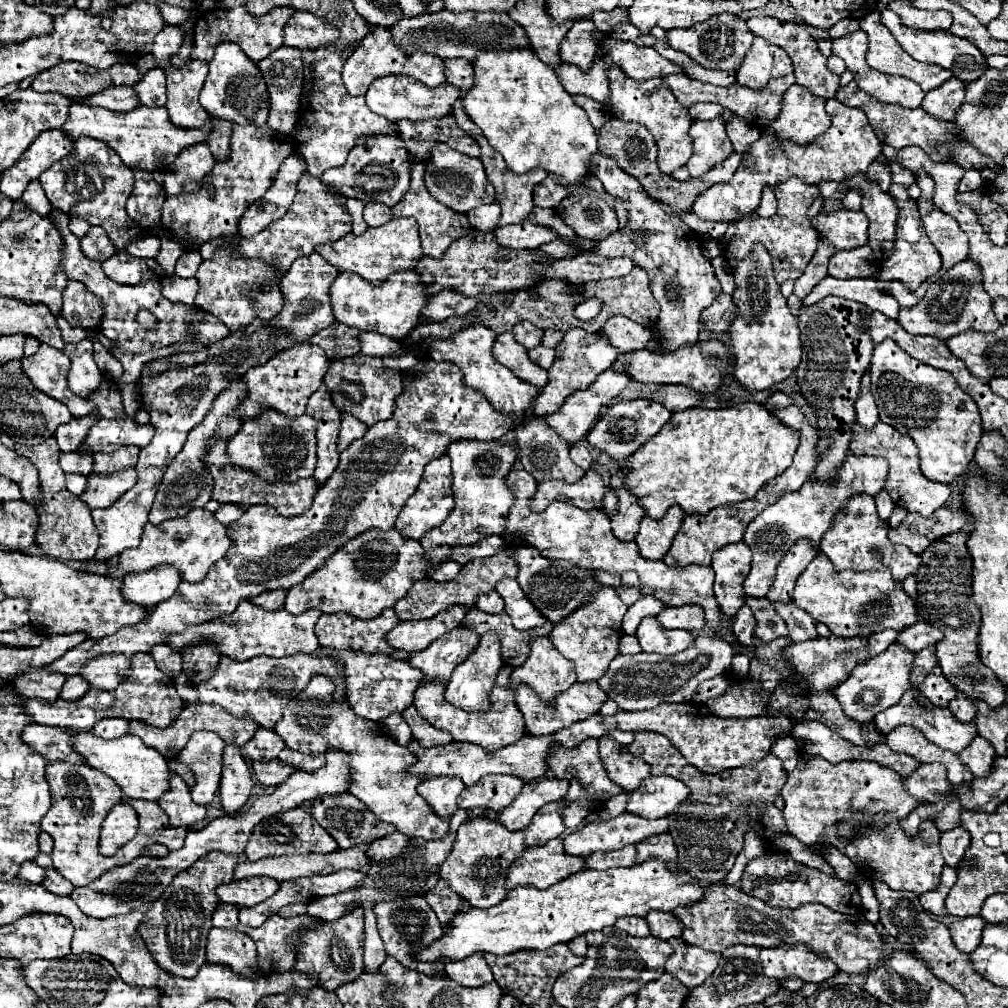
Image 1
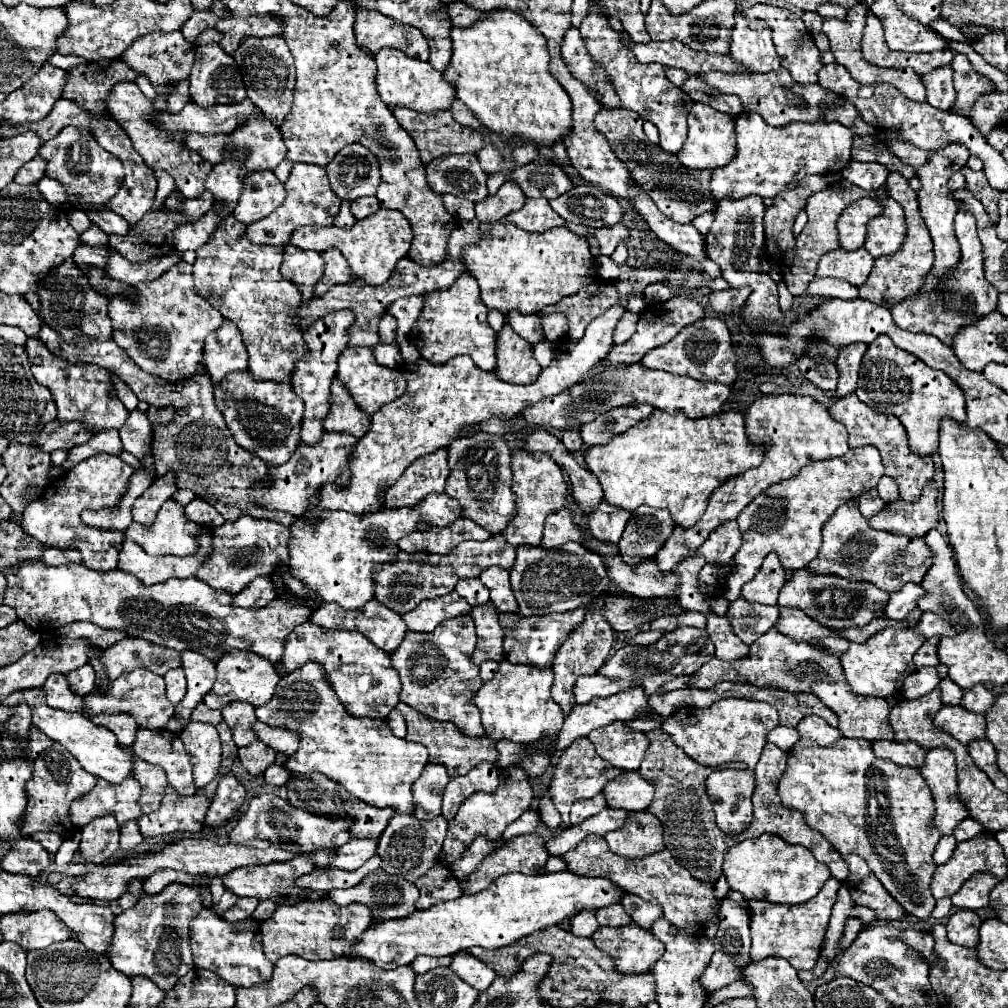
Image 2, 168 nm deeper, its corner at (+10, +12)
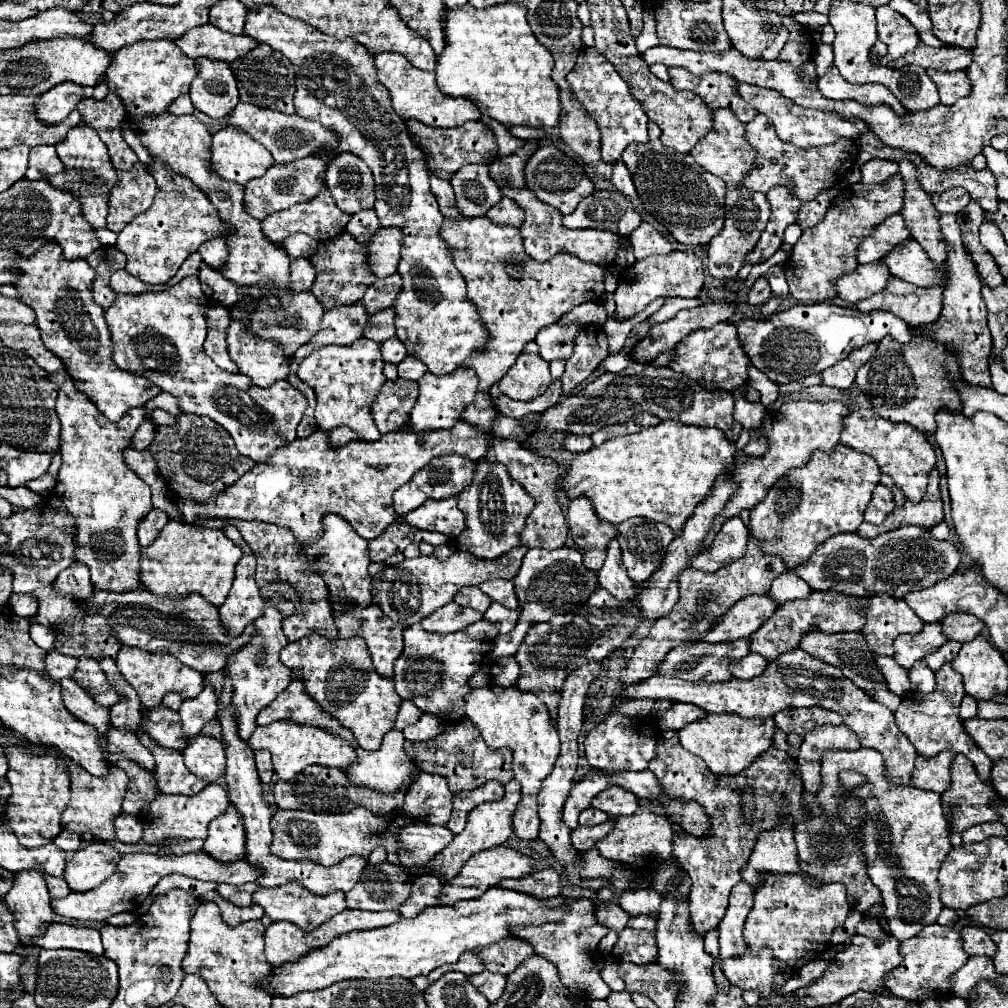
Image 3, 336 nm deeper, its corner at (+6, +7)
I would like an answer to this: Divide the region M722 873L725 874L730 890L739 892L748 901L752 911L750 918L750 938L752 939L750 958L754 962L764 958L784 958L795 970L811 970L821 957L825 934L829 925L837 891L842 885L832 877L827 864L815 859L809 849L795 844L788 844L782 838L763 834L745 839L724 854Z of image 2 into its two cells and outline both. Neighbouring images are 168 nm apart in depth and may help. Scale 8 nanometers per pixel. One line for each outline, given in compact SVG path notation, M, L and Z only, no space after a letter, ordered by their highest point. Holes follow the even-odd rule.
M771 834L745 839L727 849L722 873L730 890L742 894L745 901L767 900L776 905L803 905L817 896L825 882L832 878L827 864L816 860L809 849L788 844Z
M835 877L825 882L822 890L803 902L803 905L776 905L767 900L748 901L752 911L750 918L750 938L752 939L750 958L754 962L764 958L784 958L795 970L811 970L821 957L825 934L829 925L837 891L842 885Z

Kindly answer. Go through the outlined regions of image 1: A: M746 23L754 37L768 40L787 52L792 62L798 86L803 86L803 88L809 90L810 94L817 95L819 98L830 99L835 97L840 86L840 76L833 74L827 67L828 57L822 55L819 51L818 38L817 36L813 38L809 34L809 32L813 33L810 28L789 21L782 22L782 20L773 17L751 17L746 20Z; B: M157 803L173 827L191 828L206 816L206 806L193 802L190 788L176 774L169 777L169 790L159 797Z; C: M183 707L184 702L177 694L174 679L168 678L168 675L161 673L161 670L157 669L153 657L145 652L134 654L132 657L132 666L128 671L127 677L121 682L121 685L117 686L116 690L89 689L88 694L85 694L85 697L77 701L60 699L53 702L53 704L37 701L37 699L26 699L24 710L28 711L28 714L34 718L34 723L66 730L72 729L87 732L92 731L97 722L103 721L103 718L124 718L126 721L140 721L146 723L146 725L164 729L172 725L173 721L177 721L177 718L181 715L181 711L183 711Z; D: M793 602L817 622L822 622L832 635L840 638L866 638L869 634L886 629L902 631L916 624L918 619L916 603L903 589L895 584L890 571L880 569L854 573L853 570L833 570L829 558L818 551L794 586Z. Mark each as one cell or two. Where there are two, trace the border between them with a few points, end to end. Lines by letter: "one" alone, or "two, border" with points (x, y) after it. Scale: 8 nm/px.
A: one
B: one
C: one
D: one

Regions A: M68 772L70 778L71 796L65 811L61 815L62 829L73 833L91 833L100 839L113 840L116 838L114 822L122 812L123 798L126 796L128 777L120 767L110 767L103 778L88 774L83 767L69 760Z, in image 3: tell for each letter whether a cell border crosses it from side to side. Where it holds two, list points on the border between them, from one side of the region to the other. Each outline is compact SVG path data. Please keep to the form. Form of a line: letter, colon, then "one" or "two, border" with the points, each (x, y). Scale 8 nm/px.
A: one

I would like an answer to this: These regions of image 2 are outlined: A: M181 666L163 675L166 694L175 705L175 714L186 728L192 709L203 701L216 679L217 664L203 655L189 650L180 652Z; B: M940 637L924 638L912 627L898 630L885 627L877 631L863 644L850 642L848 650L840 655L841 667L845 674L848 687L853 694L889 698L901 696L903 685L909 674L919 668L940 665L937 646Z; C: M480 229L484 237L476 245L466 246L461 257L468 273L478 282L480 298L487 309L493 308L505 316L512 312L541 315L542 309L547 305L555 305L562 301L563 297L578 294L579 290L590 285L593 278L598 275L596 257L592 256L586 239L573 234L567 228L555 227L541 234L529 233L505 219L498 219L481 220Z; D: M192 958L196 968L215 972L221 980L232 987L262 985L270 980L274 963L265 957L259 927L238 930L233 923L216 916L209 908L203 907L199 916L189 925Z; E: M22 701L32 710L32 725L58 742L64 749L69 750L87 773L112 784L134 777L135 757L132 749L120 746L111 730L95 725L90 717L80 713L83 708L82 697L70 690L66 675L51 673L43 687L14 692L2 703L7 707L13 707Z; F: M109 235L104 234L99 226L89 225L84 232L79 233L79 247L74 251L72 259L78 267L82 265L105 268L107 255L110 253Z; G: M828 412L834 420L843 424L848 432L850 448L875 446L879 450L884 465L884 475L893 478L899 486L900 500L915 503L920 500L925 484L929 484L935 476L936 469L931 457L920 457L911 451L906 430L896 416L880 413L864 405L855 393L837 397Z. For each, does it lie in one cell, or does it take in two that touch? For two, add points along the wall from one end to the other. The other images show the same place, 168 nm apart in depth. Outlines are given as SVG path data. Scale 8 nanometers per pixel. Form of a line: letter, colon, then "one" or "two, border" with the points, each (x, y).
A: two, border (181, 665), (186, 679), (186, 687), (184, 696), (176, 705)
B: two, border (926, 638), (912, 655), (912, 661), (918, 668)
C: one
D: one
E: two, border (42, 687), (45, 701), (49, 705), (65, 711), (79, 712)
F: two, border (80, 245), (94, 247), (108, 247)
G: one

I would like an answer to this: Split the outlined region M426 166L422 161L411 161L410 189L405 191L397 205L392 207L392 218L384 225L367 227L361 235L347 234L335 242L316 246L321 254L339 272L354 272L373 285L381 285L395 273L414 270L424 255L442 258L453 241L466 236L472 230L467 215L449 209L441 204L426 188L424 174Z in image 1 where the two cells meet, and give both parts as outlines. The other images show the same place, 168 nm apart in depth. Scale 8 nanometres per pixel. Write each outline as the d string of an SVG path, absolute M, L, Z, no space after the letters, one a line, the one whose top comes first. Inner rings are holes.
M411 161L410 166L410 189L405 191L403 197L397 205L392 207L394 218L413 217L415 218L418 229L420 229L420 242L424 255L430 258L442 258L453 241L466 236L472 230L469 225L467 215L449 209L449 206L441 204L426 188L424 174L426 166L422 161Z
M413 217L392 218L384 225L367 227L361 235L347 234L335 242L316 246L315 252L321 254L339 272L354 272L373 285L381 285L395 273L414 270L424 256L420 242L420 229Z

